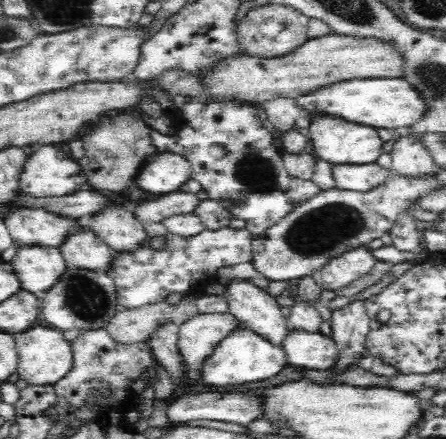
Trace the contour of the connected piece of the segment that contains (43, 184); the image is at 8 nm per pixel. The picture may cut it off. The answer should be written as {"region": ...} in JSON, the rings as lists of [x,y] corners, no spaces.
{"region":[[[41,146],[27,160],[19,185],[22,194],[33,198],[59,198],[82,190],[86,177],[69,154]]]}

